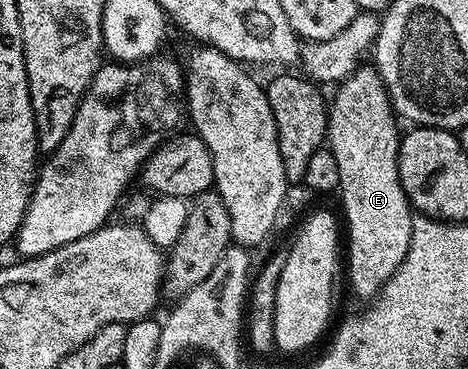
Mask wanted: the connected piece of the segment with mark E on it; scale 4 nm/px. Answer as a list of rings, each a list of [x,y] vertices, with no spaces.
[[[376,66],[358,67],[336,91],[337,96],[331,99],[328,108],[327,143],[339,165],[339,196],[345,210],[343,227],[347,232],[347,255],[349,251],[349,287],[359,298],[369,301],[380,293],[381,286],[395,269],[399,269],[403,257],[407,257],[415,212],[399,181],[399,119]]]

